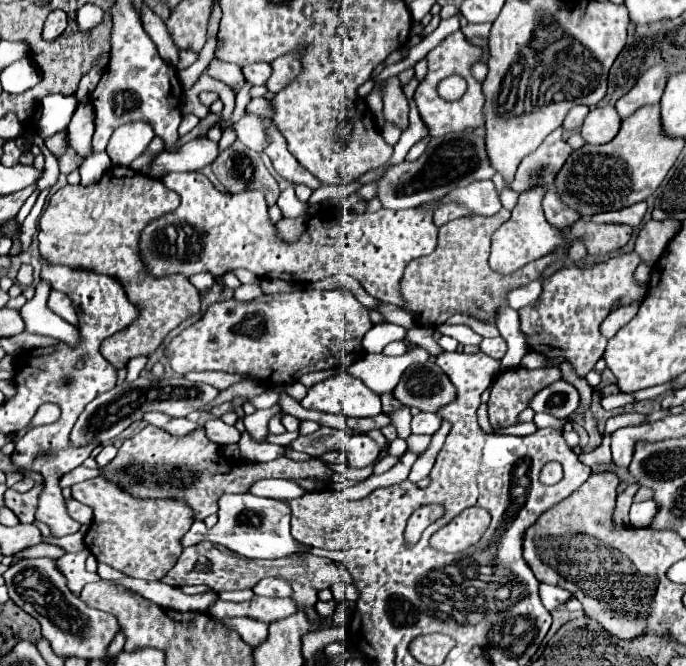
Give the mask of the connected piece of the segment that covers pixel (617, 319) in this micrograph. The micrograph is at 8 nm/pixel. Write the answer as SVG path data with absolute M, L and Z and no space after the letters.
M638 301L638 303L632 303L632 305L622 305L620 309L616 309L616 311L612 311L604 321L602 321L602 325L600 325L601 334L610 339L618 333L618 329L620 327L624 327L636 313L638 313L638 307L640 307L640 303L642 301Z

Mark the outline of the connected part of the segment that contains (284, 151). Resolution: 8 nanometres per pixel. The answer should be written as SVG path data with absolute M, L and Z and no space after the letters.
M260 117L260 119L264 123L264 131L266 131L266 137L268 137L268 145L266 145L264 153L270 157L274 169L278 171L278 175L282 175L284 179L288 179L292 183L304 183L310 189L318 189L322 183L314 175L310 175L296 161L296 157L288 151L284 135L278 129L274 129L274 121L270 117Z

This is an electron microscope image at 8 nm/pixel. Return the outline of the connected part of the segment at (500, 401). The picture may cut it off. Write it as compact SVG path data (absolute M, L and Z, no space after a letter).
M516 367L498 373L494 383L490 385L490 425L508 427L516 423L518 413L530 405L532 397L558 379L562 379L558 367L542 367L532 371Z

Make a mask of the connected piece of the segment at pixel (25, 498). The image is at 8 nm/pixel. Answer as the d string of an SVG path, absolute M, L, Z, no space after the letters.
M36 485L26 493L18 493L14 489L8 489L4 495L6 507L18 515L20 523L34 523L34 513L38 509L40 493L42 493L42 485Z

